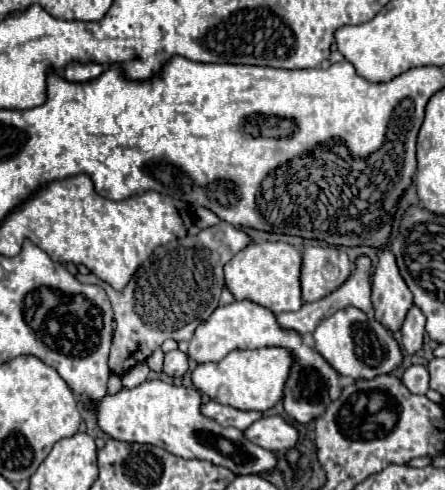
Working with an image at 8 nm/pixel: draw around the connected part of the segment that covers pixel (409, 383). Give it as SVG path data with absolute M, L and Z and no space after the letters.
M409 366L403 372L401 382L411 394L425 394L429 390L429 372L425 370L425 366Z

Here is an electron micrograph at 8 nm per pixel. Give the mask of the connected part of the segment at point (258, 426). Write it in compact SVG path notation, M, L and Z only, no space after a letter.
M263 416L255 420L243 432L243 436L253 444L259 444L261 448L271 452L289 450L299 440L299 432L295 430L295 426L281 416Z

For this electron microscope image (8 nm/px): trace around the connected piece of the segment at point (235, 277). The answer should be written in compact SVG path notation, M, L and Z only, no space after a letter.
M261 241L249 244L237 252L225 264L225 286L231 290L235 300L257 302L271 312L295 312L301 308L301 252L291 244L277 241Z

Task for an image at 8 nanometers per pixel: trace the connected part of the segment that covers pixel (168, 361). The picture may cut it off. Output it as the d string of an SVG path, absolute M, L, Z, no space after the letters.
M173 350L165 354L165 362L163 362L163 372L167 376L183 376L187 372L187 354L181 350Z

